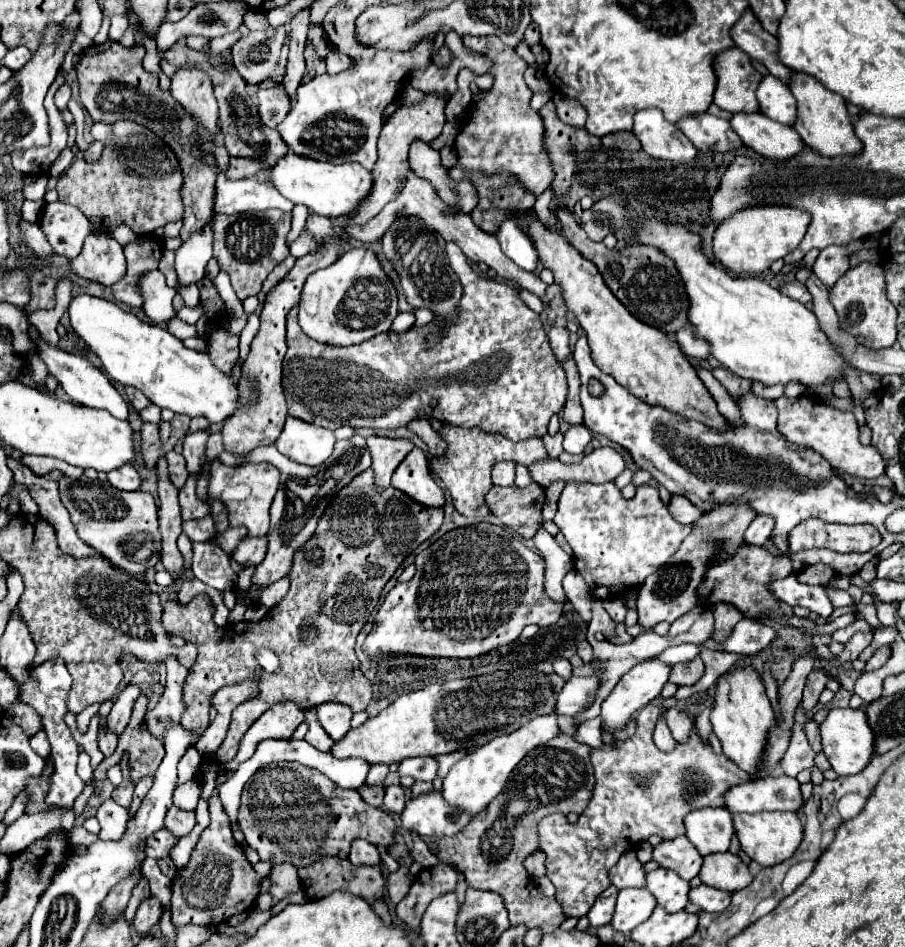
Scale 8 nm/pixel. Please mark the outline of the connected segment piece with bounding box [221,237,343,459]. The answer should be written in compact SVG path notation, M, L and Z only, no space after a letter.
M341 237L325 239L325 243L321 245L321 251L297 259L291 273L267 293L267 299L265 299L265 305L261 311L261 327L251 343L251 351L245 361L247 379L241 381L241 391L245 391L245 399L249 397L249 387L253 387L251 381L257 383L259 399L257 399L257 403L253 403L253 407L245 407L245 411L239 411L233 419L227 419L223 425L223 431L221 431L225 451L233 453L239 459L245 459L245 455L249 455L255 447L273 445L283 431L283 425L287 419L287 403L285 403L285 393L281 387L281 361L287 351L287 347L285 347L285 317L287 317L289 309L299 303L299 295L301 295L301 289L303 289L307 277L317 269L329 267L341 255L341 247L343 247Z

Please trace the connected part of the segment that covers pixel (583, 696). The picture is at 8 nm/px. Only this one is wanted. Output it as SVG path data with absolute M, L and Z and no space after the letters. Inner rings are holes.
M597 675L571 677L565 683L565 687L561 689L561 693L557 695L557 713L573 717L573 715L585 711L585 707L589 707L589 703L593 703L597 683L599 683Z

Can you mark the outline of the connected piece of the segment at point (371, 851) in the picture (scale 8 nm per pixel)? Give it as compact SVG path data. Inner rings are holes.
M357 839L357 841L351 845L349 861L351 861L353 865L379 865L381 857L379 857L379 851L377 851L375 845L371 845L369 841Z

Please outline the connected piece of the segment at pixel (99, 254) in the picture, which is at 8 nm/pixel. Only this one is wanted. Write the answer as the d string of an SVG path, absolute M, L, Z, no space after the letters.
M89 235L83 251L69 261L69 267L79 277L111 285L125 275L123 247L109 235Z

